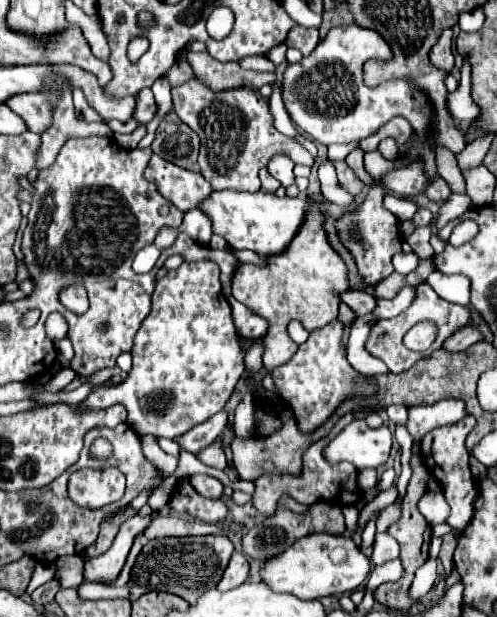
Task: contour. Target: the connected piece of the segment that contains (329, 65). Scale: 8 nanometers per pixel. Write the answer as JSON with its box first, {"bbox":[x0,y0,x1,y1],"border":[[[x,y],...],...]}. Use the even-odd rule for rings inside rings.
{"bbox":[283,23,431,145],"border":[[[357,23],[331,29],[311,55],[299,63],[289,63],[283,73],[283,103],[289,117],[313,141],[323,145],[365,139],[393,117],[405,117],[423,135],[429,129],[431,103],[419,89],[399,79],[381,83],[379,87],[367,87],[363,83],[363,63],[389,57],[391,49],[377,31],[359,27]]]}

